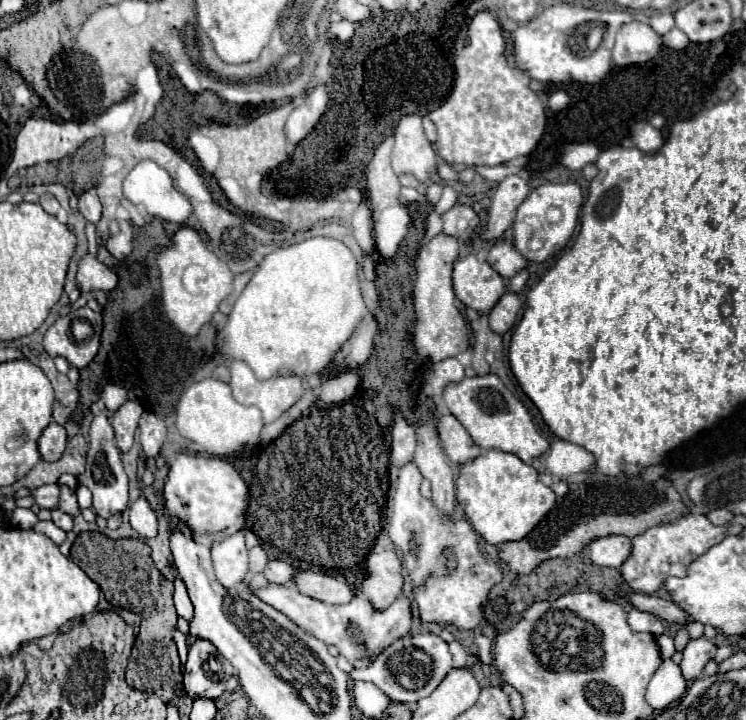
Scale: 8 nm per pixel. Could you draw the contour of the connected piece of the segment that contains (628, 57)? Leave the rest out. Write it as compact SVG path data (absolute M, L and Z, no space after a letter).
M628 22L616 34L612 60L616 66L644 64L658 54L660 46L662 36L658 36L648 24Z

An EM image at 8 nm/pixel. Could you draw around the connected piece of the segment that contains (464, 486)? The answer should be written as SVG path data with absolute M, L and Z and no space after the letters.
M488 450L486 454L478 456L478 460L462 464L456 488L456 498L474 530L488 544L496 546L524 538L556 502L556 494L540 482L534 466L524 464L514 454L502 450Z

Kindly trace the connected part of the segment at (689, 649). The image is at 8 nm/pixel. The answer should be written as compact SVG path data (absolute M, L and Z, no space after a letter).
M698 638L698 640L690 640L682 654L684 654L684 658L682 658L682 662L680 662L682 676L684 676L688 682L692 682L692 680L696 680L698 676L702 676L704 666L714 658L716 646L714 646L710 640L706 640L706 638Z

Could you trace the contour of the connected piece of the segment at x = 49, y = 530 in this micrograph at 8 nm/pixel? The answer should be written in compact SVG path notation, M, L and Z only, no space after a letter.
M38 522L38 524L34 526L34 530L46 534L46 536L48 536L54 544L58 544L58 546L66 540L66 532L62 532L54 522Z

